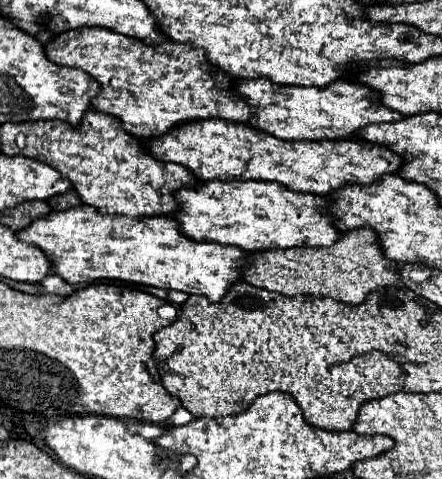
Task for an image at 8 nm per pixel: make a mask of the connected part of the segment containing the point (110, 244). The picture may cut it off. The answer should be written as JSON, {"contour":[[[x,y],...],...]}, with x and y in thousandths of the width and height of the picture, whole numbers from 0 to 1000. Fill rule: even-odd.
{"contour":[[[172,430],[145,443],[113,443],[100,455],[81,455],[54,480],[36,484],[36,497],[86,514],[118,547],[118,568],[154,593],[190,593],[199,585],[281,585],[326,597],[353,597],[371,605],[407,605],[421,614],[466,618],[475,630],[498,630],[516,610],[516,597],[543,585],[543,559],[557,555],[557,526],[529,514],[502,514],[489,505],[434,505],[416,497],[389,451],[339,455],[281,455],[267,447],[226,447],[208,430]]]}

